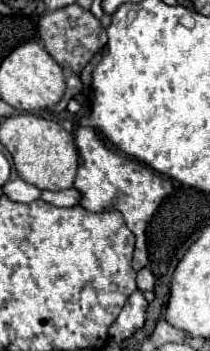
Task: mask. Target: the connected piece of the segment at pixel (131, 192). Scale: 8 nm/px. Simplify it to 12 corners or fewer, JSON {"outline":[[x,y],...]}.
{"outline":[[93,127],[75,131],[81,207],[119,211],[147,265],[145,227],[169,177],[113,151]]}

